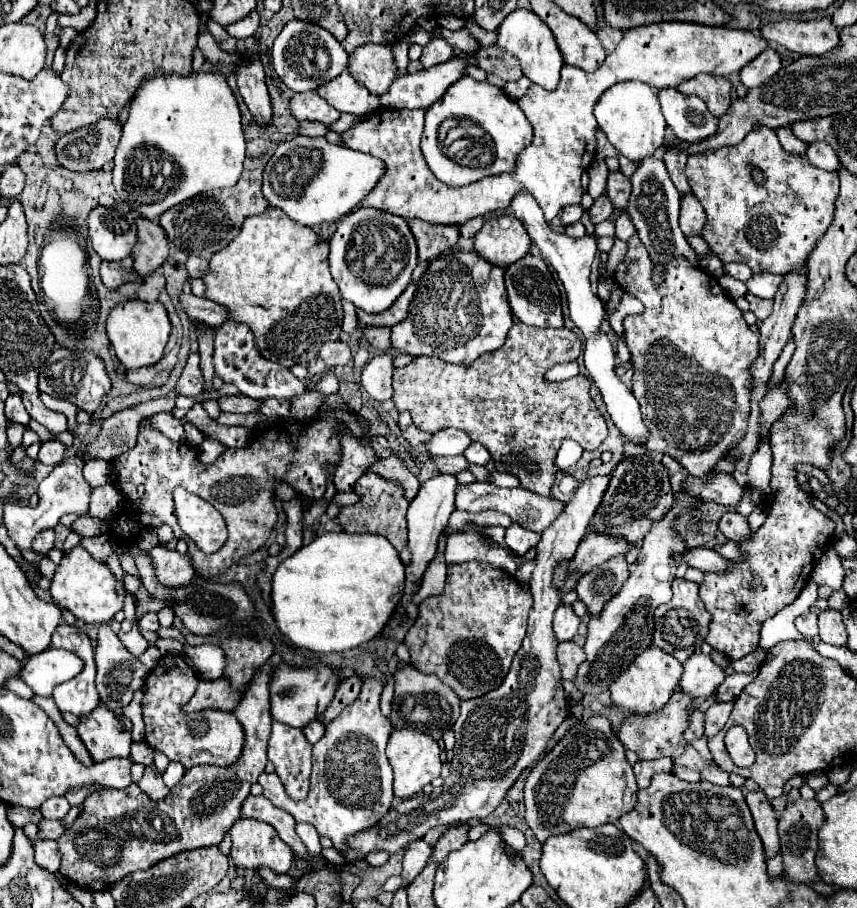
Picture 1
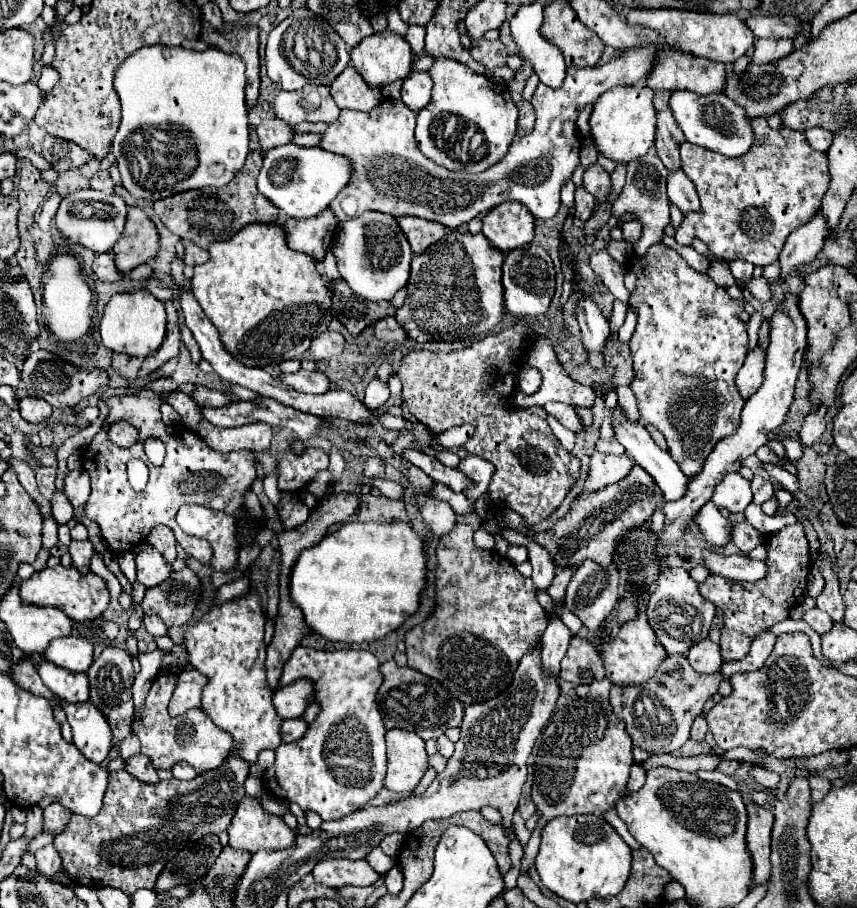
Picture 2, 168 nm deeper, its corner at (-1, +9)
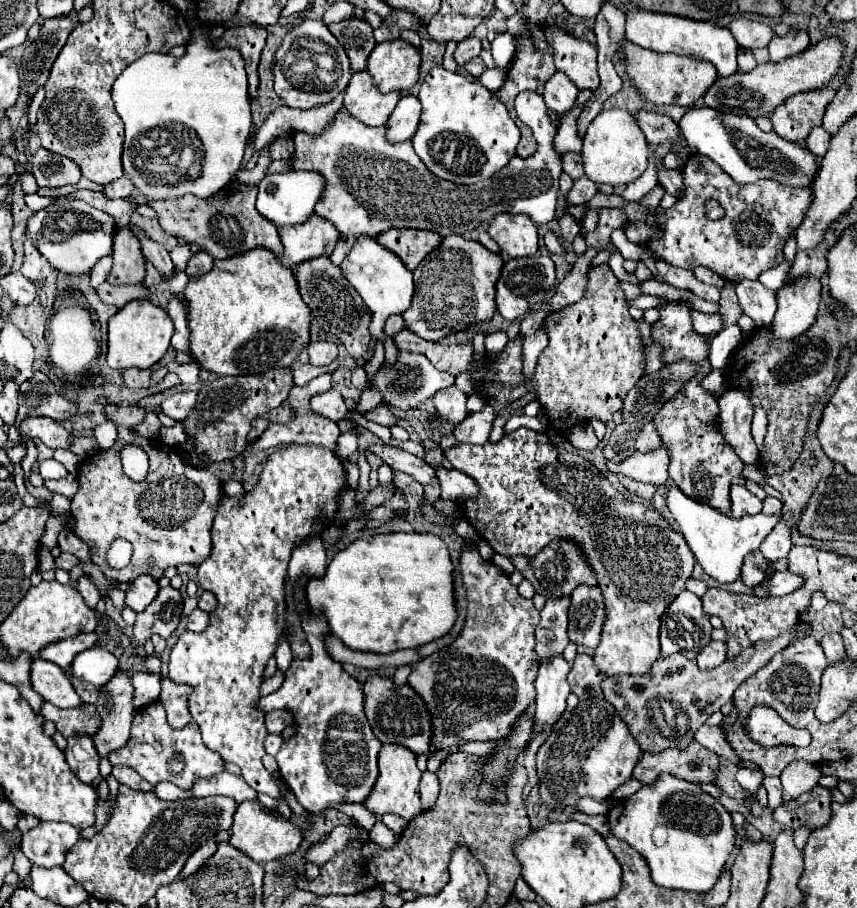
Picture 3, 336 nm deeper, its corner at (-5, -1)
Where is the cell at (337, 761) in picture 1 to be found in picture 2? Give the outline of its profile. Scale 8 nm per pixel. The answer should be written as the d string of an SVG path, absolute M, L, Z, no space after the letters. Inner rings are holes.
M298 646L298 648L292 652L290 660L284 664L284 672L282 672L282 678L280 678L280 686L290 684L290 682L294 682L294 680L298 680L298 678L310 678L310 680L314 682L316 700L320 702L322 712L320 712L318 718L310 724L310 728L308 728L308 732L304 734L302 740L292 742L292 744L282 744L282 746L276 748L276 762L274 762L274 766L270 768L268 778L266 778L266 774L264 774L264 784L268 784L268 794L274 796L276 800L294 802L294 804L298 804L302 810L312 810L312 812L320 814L322 820L340 820L340 818L344 818L344 816L348 816L348 814L360 810L366 802L370 802L370 800L384 788L384 778L386 778L386 742L384 742L384 734L386 734L386 726L384 726L382 714L380 714L380 710L378 710L378 704L376 704L376 694L378 694L378 690L380 690L380 686L382 686L382 682L384 682L384 676L382 676L382 672L380 672L380 662L378 662L378 658L376 658L372 652L368 652L368 650L352 650L352 648L350 648L350 650L326 652L326 650L314 650L314 648Z

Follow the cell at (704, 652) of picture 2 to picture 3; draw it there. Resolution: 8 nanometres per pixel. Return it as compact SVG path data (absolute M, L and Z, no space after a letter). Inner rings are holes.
M710 642L696 658L696 664L700 666L700 670L712 670L716 666L720 666L726 660L726 644L724 642Z

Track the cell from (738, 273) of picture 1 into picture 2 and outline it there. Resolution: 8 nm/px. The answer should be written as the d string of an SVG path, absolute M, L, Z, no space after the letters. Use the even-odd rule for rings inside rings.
M732 260L730 262L730 270L732 270L732 276L736 280L748 280L752 276L752 272L754 272L754 266L750 266L744 260Z

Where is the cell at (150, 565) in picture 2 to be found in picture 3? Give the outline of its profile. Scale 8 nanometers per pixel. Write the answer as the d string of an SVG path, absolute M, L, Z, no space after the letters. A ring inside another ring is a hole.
M136 578L126 590L126 606L134 612L142 612L158 594L160 586L152 578Z

